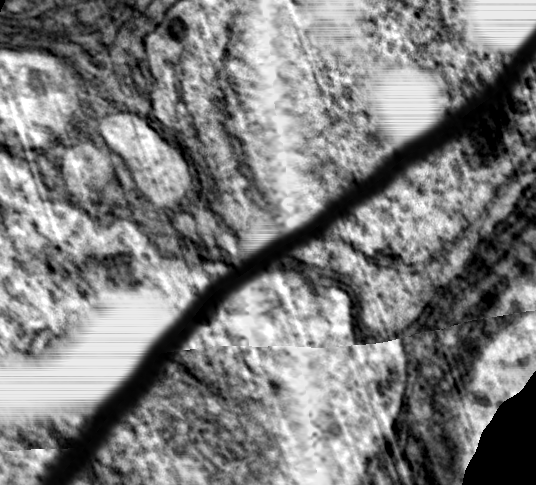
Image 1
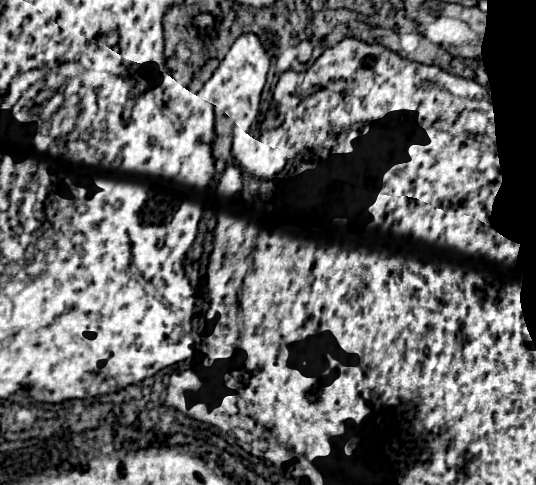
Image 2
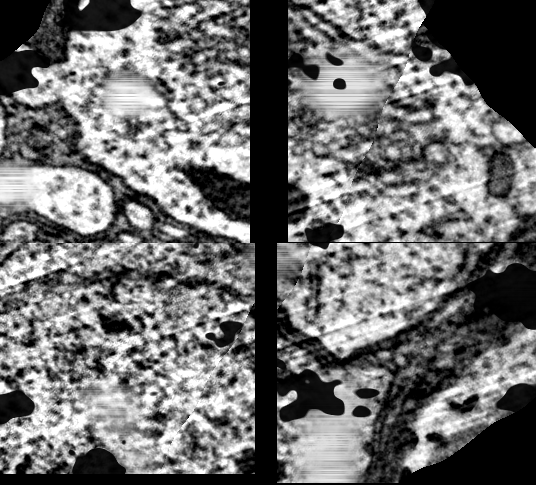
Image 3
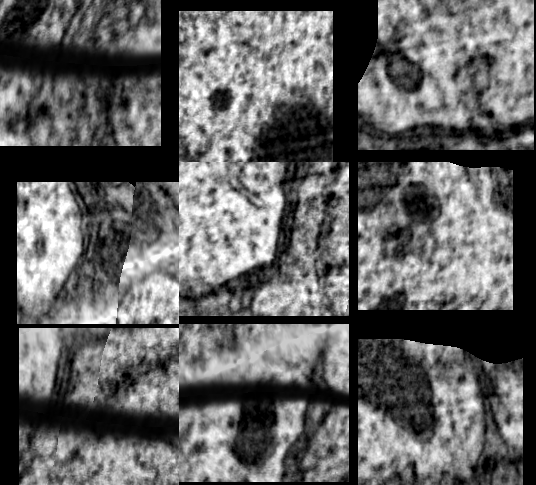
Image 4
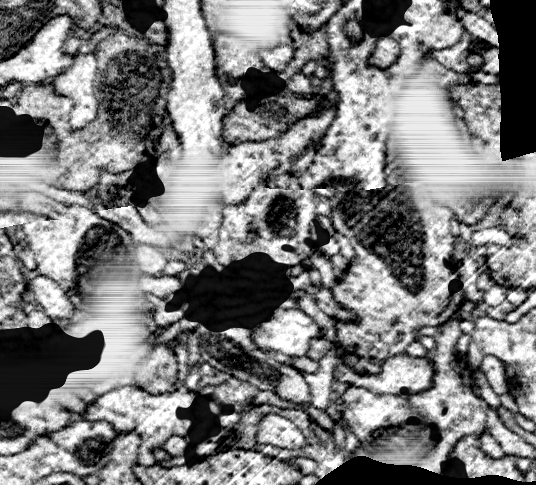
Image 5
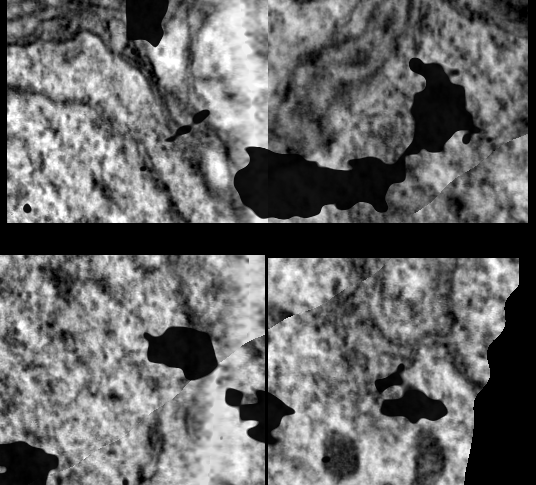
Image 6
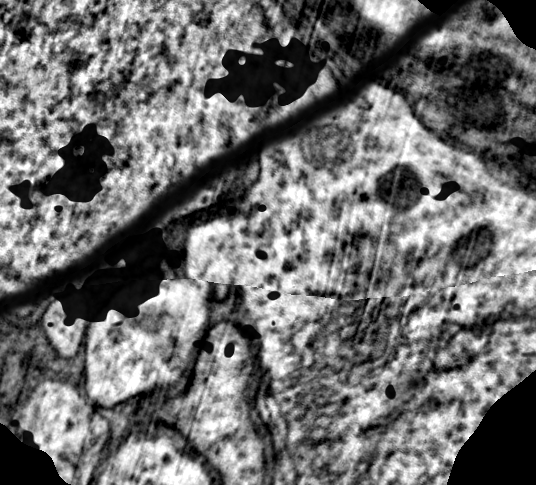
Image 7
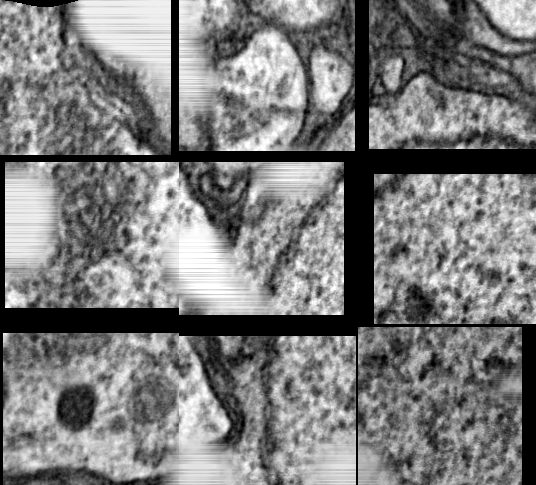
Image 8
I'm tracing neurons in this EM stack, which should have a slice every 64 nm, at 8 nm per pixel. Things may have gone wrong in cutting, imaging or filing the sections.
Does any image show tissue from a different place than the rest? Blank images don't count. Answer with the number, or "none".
5

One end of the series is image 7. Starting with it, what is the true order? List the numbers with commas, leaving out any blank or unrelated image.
7, 8, 6, 1, 2, 3, 4

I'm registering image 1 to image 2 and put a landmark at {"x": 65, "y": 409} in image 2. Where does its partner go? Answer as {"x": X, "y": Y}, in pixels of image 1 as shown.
{"x": 403, "y": 429}

